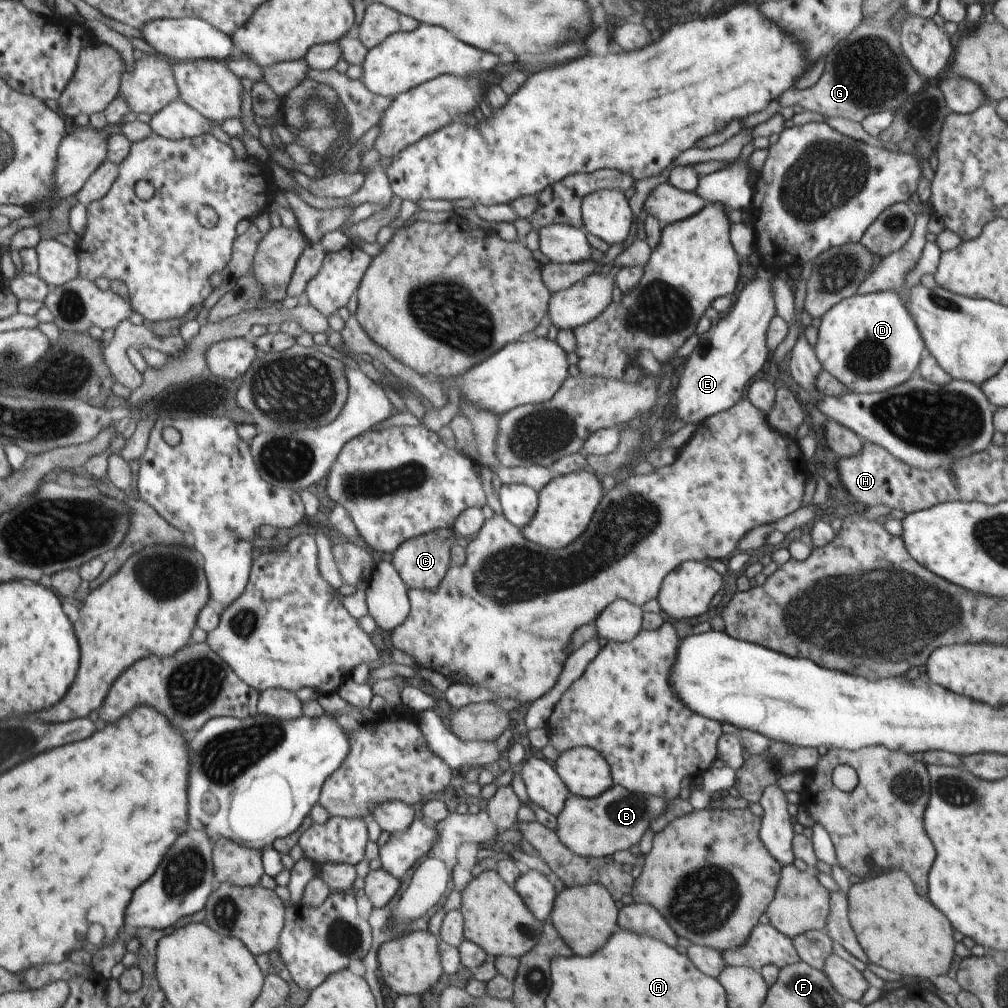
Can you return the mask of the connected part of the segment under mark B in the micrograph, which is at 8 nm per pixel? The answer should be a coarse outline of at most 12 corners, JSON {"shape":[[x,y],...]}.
{"shape":[[613,784],[572,795],[560,842],[581,857],[638,844],[670,799]]}

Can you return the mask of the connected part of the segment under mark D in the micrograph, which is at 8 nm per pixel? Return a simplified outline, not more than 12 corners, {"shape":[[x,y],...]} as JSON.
{"shape":[[904,291],[854,294],[813,346],[850,393],[905,383],[926,349]]}

